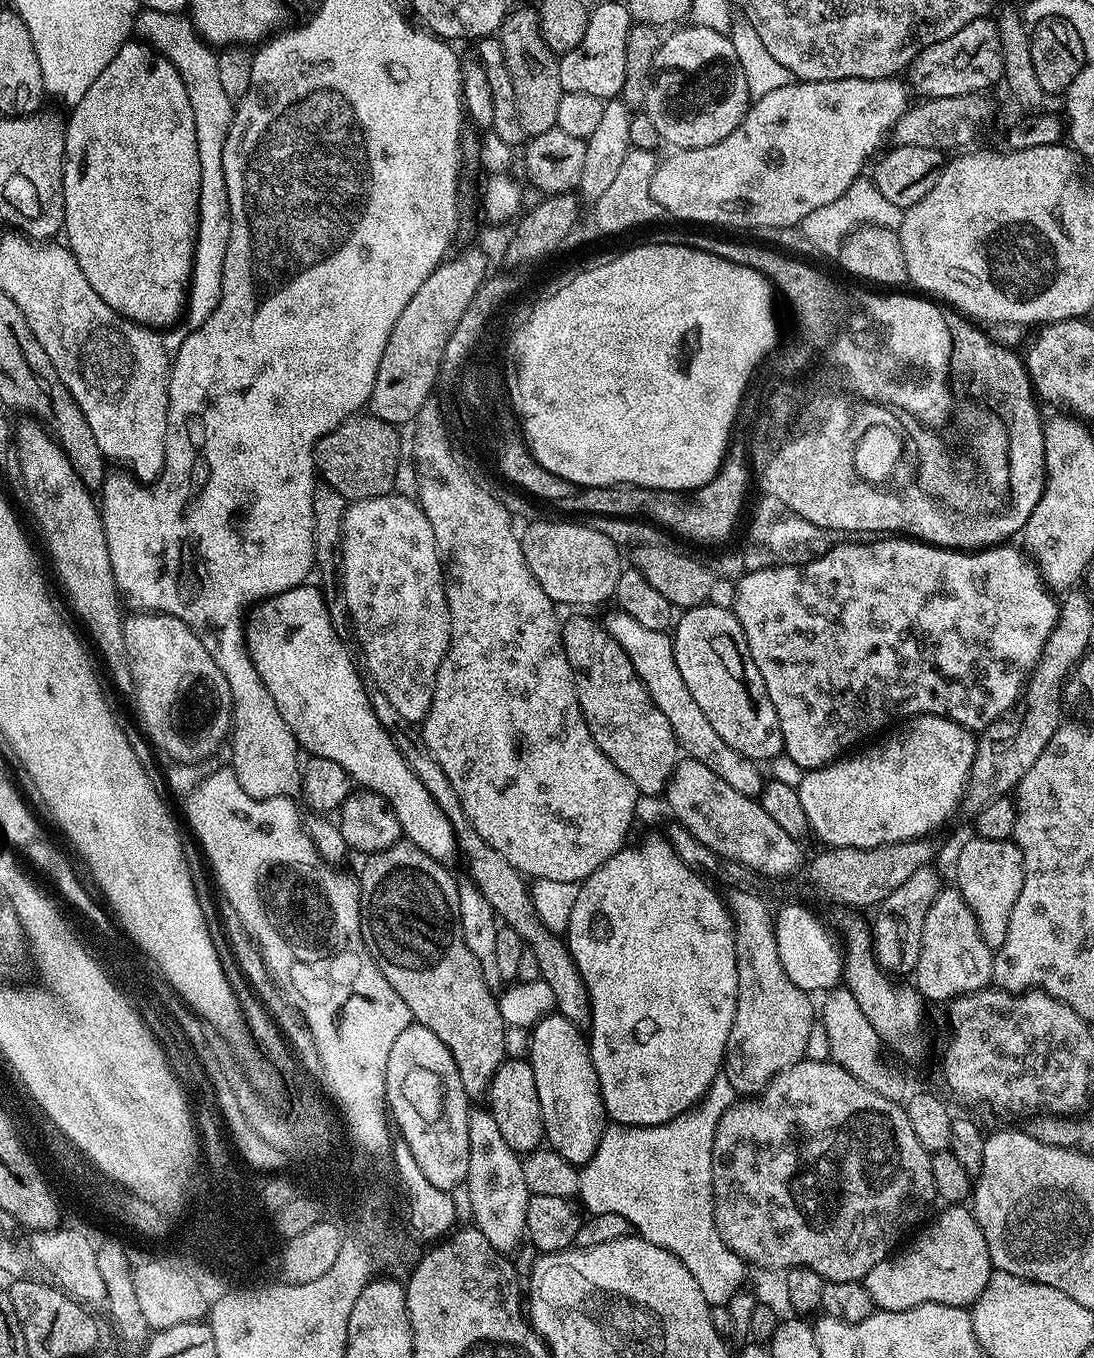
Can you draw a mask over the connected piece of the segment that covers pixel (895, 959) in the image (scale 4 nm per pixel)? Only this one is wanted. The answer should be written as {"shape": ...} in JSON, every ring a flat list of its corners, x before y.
{"shape":[[935,867,919,868,890,894,875,909,876,921,871,921,872,949,880,969,893,978,908,978,915,973,918,954,922,950,922,926,926,922,926,914,930,914,930,906,934,898,942,890,940,876]]}

